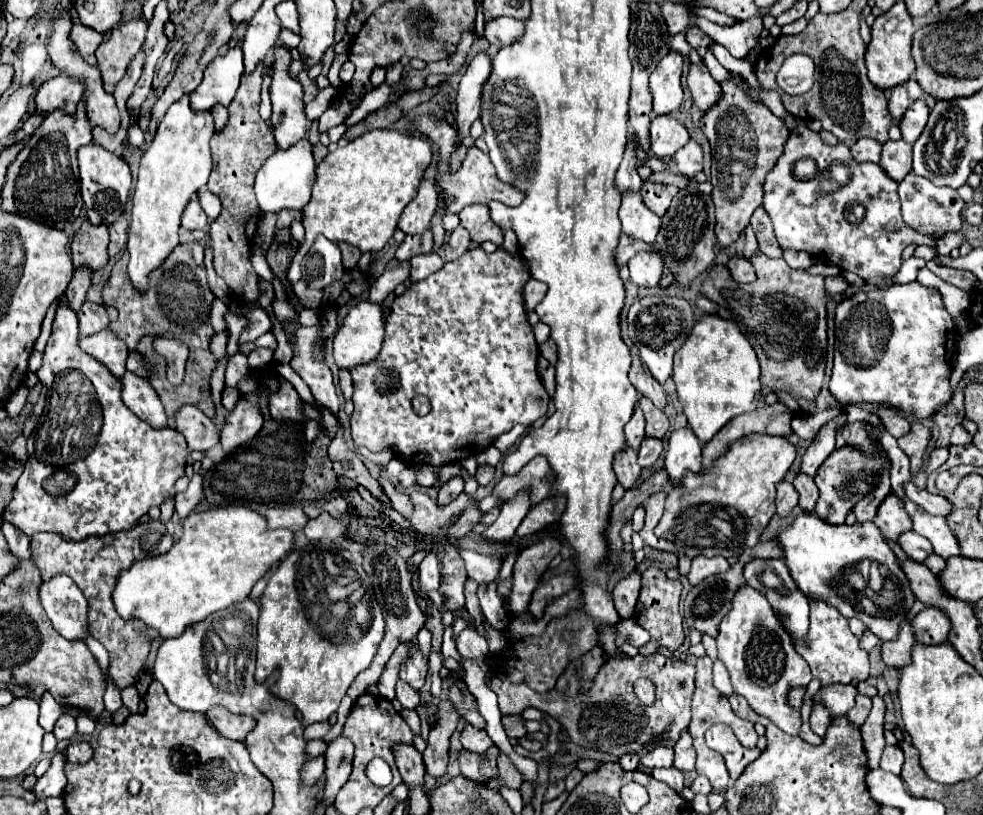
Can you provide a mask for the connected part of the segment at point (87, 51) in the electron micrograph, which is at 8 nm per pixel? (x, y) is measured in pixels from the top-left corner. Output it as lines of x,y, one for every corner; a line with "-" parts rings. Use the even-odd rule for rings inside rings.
76,23
70,31
70,39
76,43
80,55
90,63
96,65
96,49
98,45
104,41
104,35
100,35
98,31
92,31
92,27
84,27
82,23

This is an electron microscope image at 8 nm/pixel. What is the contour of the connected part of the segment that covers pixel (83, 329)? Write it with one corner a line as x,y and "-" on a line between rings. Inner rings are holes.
84,303
82,309
78,311
78,319
80,319
80,335
94,335
104,327
108,327
110,323
106,309
98,303

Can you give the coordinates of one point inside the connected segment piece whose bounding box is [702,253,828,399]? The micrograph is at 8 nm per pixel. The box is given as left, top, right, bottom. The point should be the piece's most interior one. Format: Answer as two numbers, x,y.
783,314

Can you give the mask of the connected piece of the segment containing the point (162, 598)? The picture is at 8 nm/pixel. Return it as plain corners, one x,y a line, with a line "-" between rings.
216,507
202,513
192,513
184,519
184,533
174,547
158,557
136,561
128,571
122,571
112,593
116,611
124,619
142,619
148,627
156,629
160,637
176,637
188,625
206,619
208,615
222,611
248,597
252,585
262,579
274,563
278,563
294,547
294,531
270,529
266,519
248,507

